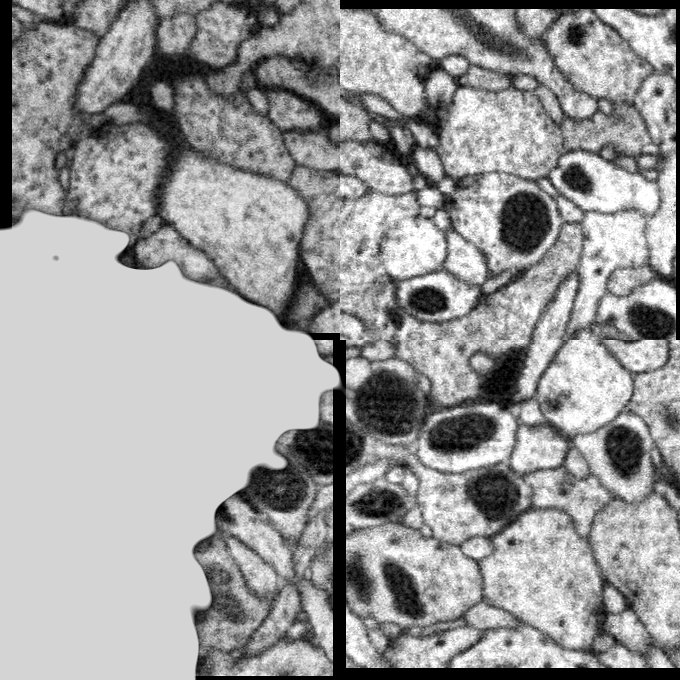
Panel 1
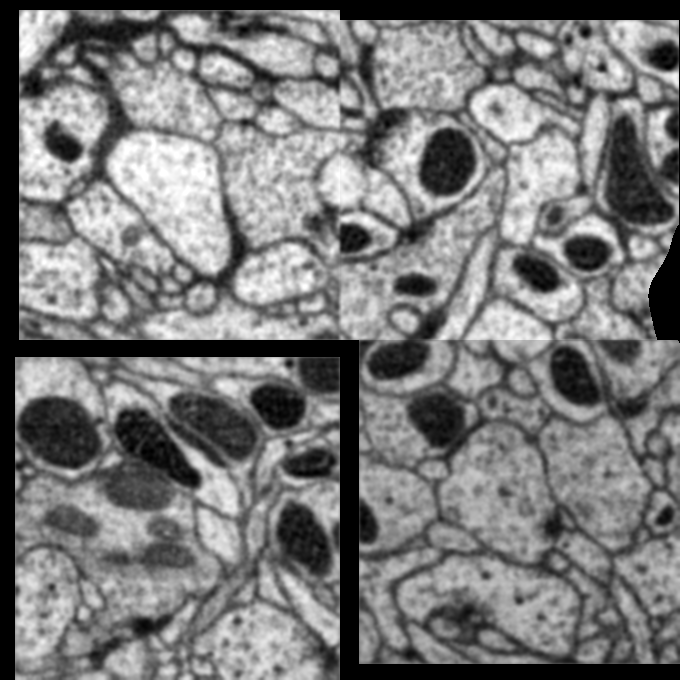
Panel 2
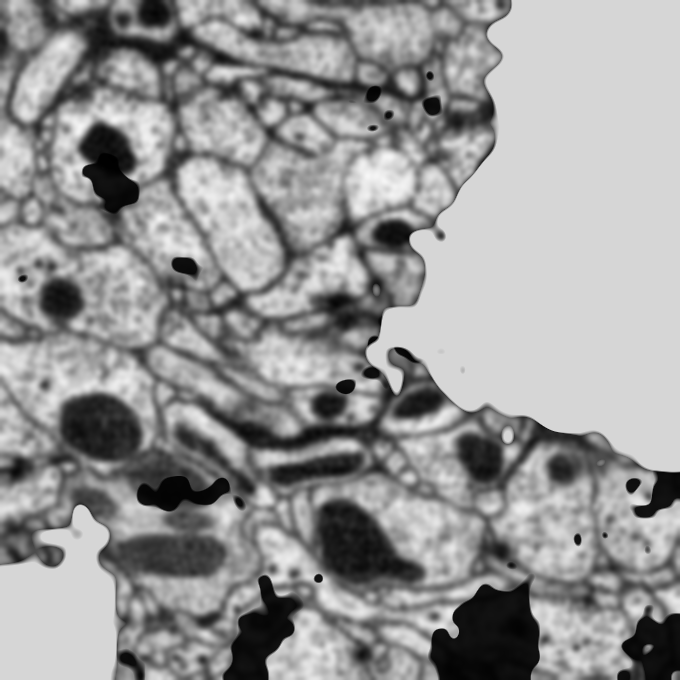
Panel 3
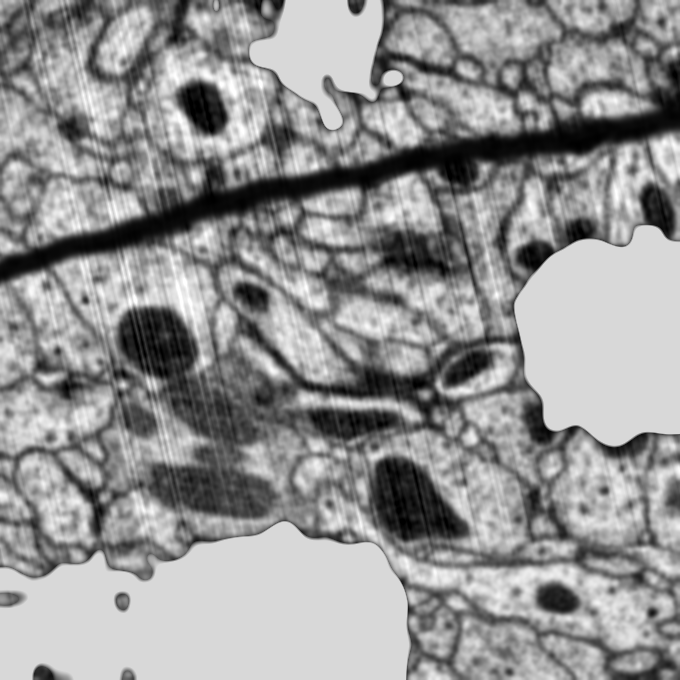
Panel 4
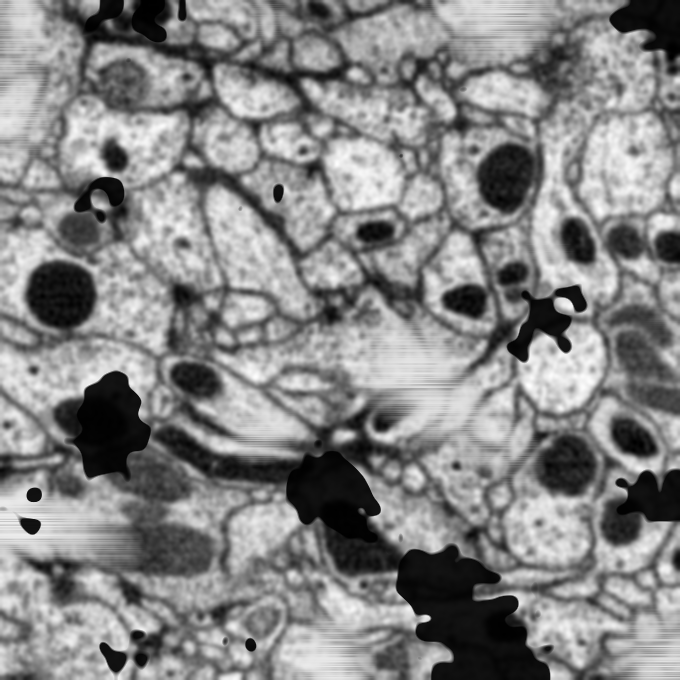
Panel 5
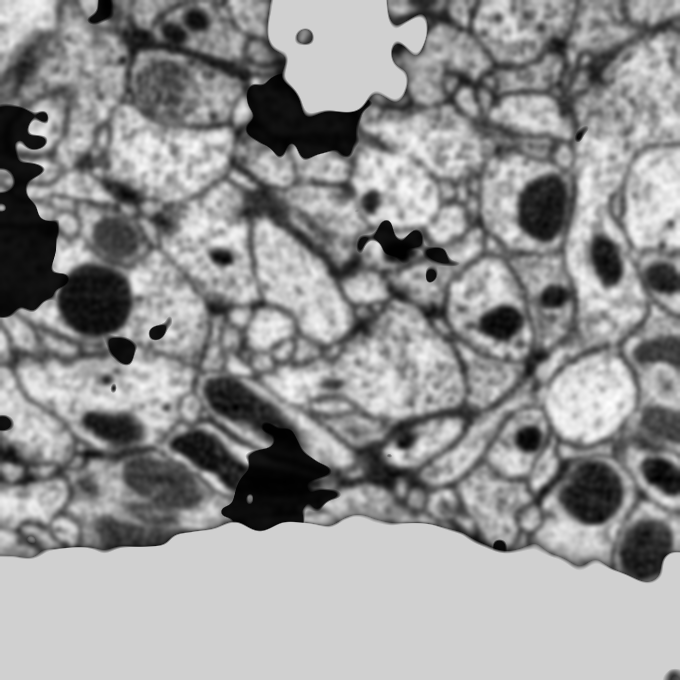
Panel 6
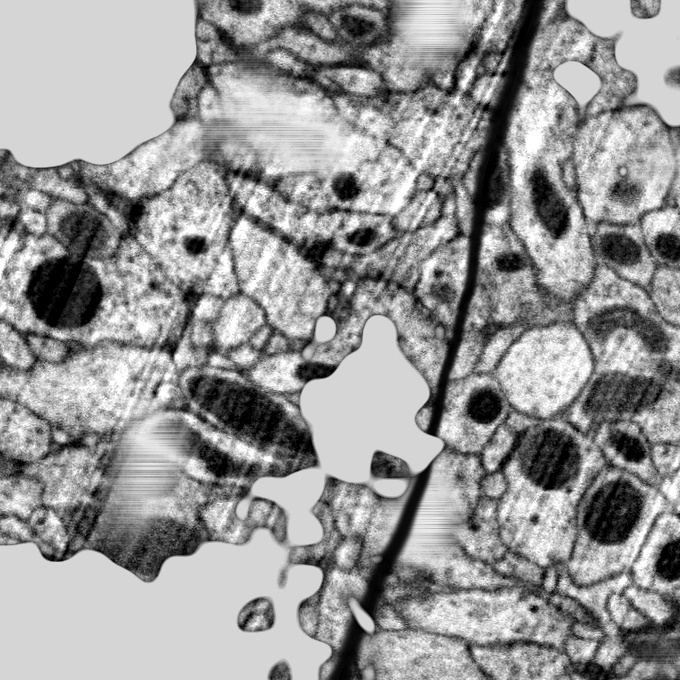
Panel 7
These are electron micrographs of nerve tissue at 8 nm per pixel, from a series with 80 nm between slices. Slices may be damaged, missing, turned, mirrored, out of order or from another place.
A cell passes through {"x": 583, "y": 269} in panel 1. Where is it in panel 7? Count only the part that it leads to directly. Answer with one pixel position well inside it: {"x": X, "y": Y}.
{"x": 625, "y": 161}

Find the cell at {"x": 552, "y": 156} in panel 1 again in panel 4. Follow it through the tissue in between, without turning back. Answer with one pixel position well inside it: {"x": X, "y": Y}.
{"x": 580, "y": 61}

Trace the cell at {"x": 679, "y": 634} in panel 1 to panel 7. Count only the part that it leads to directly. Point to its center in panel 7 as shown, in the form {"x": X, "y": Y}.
{"x": 614, "y": 518}

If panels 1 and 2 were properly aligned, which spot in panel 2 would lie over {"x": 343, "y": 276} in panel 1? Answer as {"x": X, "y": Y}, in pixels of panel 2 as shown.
{"x": 291, "y": 209}

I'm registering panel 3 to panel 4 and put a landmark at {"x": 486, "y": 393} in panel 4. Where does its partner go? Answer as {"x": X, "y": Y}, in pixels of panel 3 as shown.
{"x": 424, "y": 433}

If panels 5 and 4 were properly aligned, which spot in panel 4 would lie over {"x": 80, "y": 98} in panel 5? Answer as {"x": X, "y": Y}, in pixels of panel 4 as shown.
{"x": 177, "y": 47}

